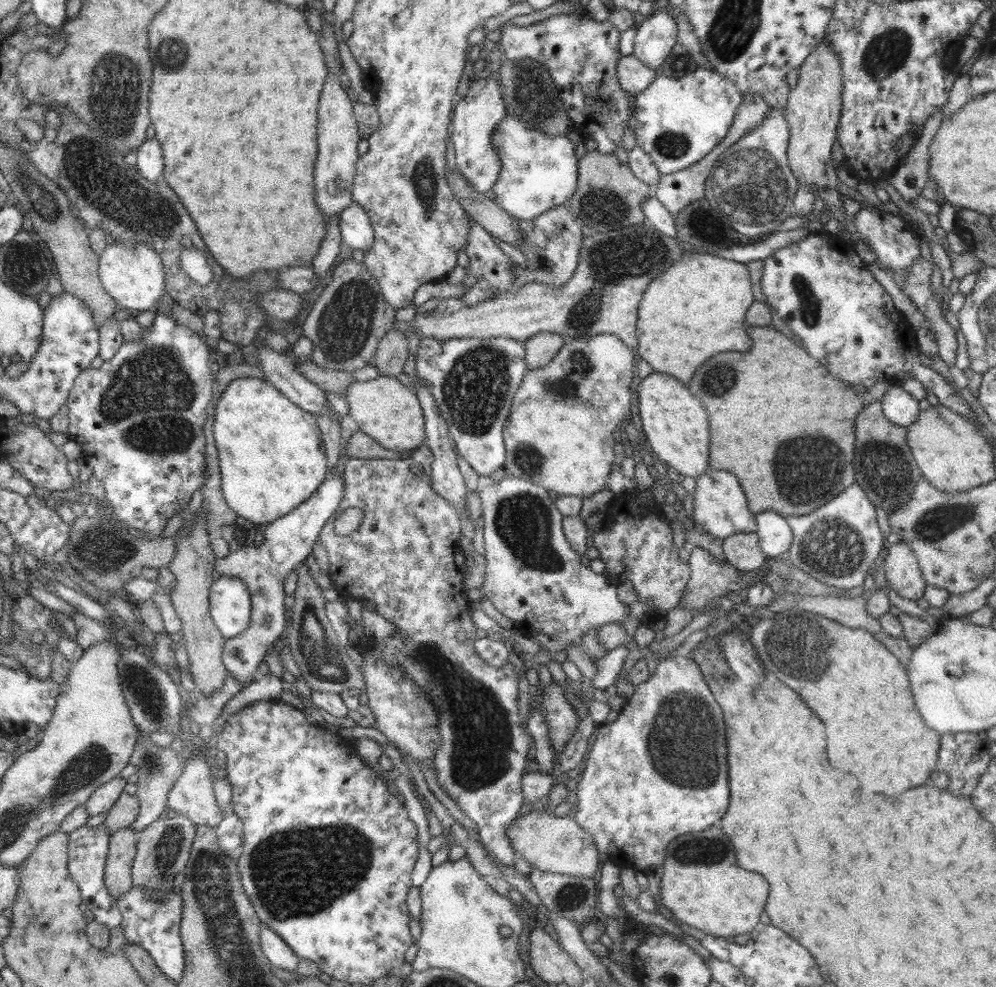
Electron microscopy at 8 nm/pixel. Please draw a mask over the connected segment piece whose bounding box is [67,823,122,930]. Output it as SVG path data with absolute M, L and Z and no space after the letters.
M102 823L96 827L84 825L69 832L67 846L67 867L72 880L78 885L81 902L84 902L88 910L94 914L94 920L105 926L108 930L120 926L122 922L122 915L117 907L116 900L110 896L104 880L105 861L109 851L110 835Z

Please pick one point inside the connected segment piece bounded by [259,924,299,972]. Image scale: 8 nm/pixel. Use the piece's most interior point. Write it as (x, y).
(280, 955)

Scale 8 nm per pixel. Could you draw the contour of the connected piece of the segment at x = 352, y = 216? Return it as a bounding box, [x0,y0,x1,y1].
[339,205,374,252]

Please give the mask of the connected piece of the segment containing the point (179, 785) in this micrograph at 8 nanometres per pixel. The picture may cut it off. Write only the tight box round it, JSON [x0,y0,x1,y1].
[168,751,223,827]

